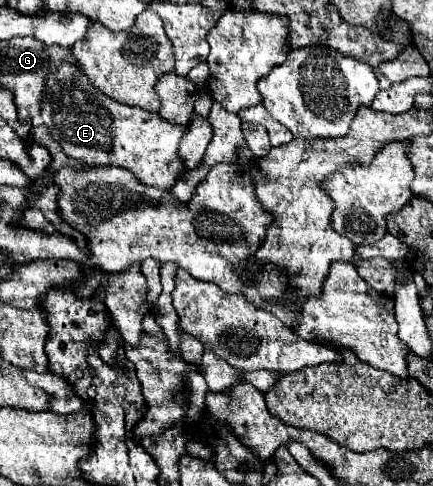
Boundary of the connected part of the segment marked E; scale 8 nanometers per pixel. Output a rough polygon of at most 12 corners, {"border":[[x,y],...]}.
{"border":[[78,66],[48,76],[42,120],[70,158],[170,190],[172,124],[108,98]]}

